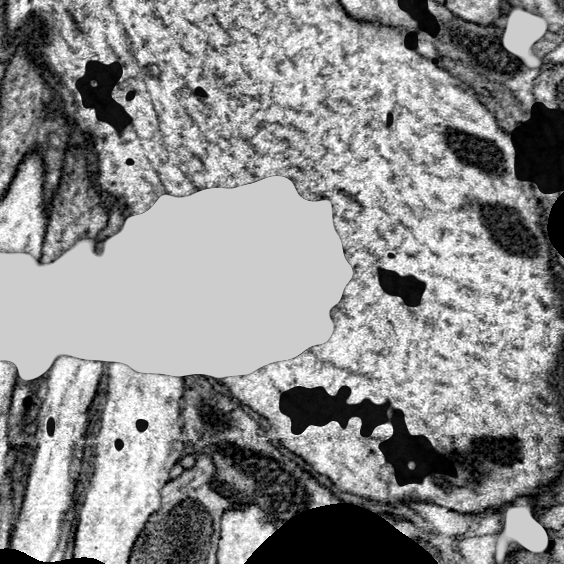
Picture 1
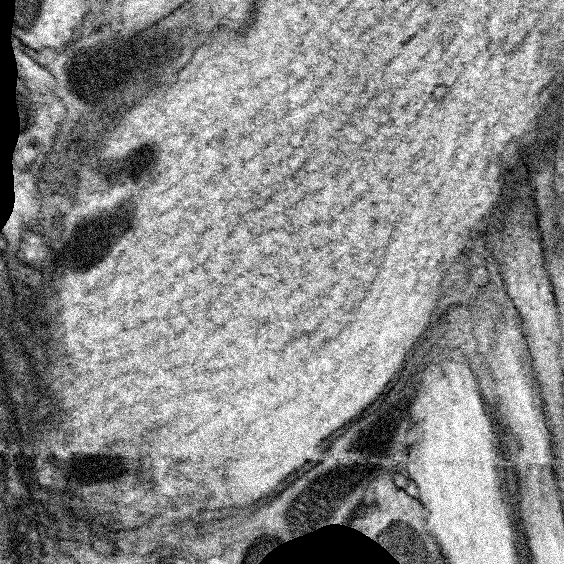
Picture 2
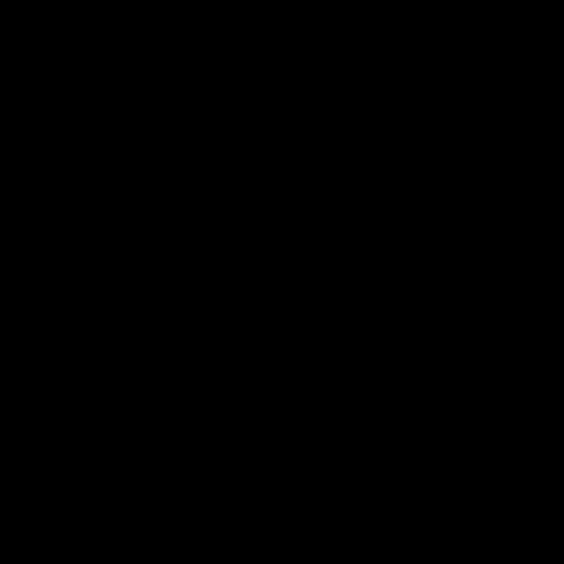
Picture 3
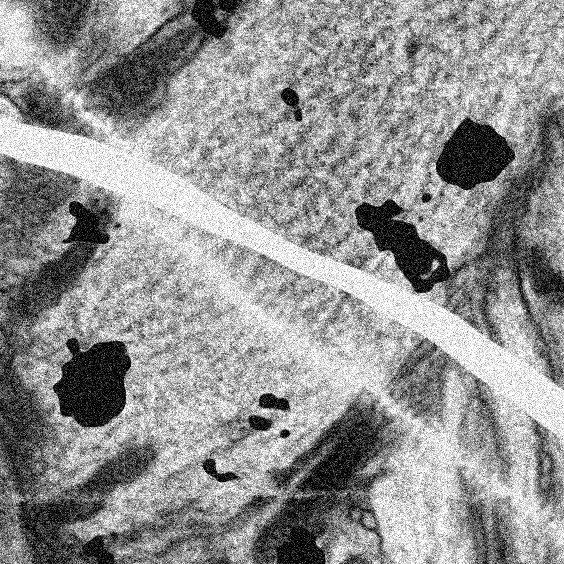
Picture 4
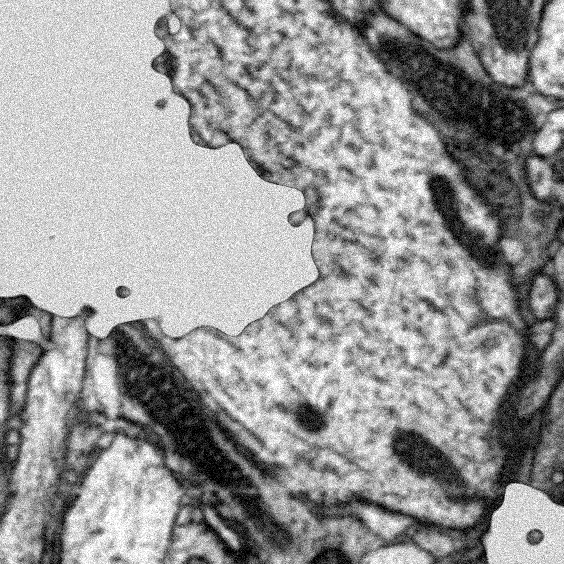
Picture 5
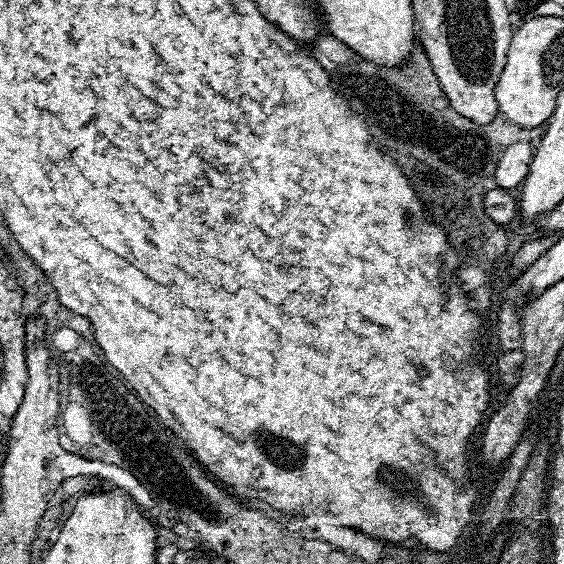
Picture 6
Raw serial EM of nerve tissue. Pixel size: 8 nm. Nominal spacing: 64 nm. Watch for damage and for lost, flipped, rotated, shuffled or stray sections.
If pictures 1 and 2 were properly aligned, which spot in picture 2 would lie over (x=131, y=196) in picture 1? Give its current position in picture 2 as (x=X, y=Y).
(x=460, y=218)

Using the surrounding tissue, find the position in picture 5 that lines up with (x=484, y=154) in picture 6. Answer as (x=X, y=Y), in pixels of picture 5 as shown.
(x=517, y=126)

